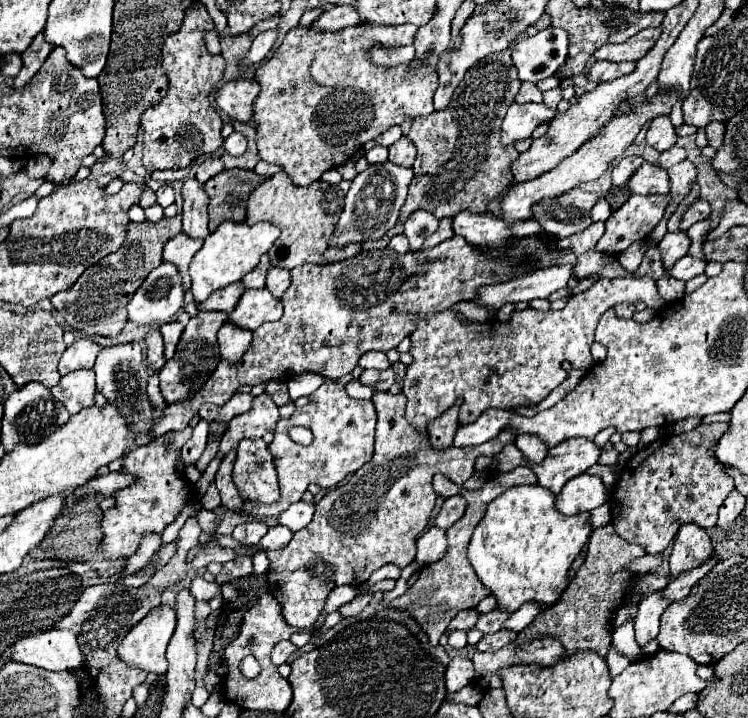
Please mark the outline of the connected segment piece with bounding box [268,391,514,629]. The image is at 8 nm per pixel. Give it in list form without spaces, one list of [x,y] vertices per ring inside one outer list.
[[[376,391],[372,403],[378,413],[372,459],[344,485],[326,491],[316,503],[314,519],[294,533],[286,549],[268,551],[270,593],[280,601],[282,615],[292,627],[314,629],[328,593],[334,587],[358,587],[386,563],[394,563],[402,569],[414,563],[416,537],[426,527],[436,503],[436,493],[432,489],[434,475],[442,473],[452,483],[462,485],[472,475],[476,457],[494,457],[504,445],[514,441],[510,431],[506,431],[476,447],[428,451],[428,437],[420,437],[418,431],[404,421],[404,393]]]

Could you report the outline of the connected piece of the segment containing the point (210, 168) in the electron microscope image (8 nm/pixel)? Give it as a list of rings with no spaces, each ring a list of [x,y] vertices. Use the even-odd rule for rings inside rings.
[[[206,159],[206,161],[202,161],[200,165],[198,165],[198,169],[196,169],[196,181],[200,183],[200,185],[204,185],[208,179],[212,179],[214,175],[218,175],[220,171],[224,169],[224,165],[222,165],[222,161],[220,159]]]

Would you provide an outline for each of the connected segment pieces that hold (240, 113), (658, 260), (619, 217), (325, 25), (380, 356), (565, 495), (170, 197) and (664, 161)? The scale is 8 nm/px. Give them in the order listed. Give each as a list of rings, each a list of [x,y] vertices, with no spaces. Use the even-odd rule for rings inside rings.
[[[236,79],[216,91],[218,107],[238,123],[248,123],[248,105],[258,95],[260,87],[252,79]]]
[[[648,247],[646,255],[644,255],[644,261],[640,263],[640,269],[632,271],[632,275],[636,275],[636,277],[654,277],[654,279],[660,279],[664,275],[662,257],[660,257],[658,247]]]
[[[632,195],[606,221],[606,233],[598,241],[600,253],[622,253],[630,243],[646,239],[658,225],[670,195]]]
[[[336,5],[330,11],[324,11],[318,19],[314,19],[310,29],[338,31],[338,29],[352,27],[352,25],[358,25],[358,23],[360,23],[360,17],[354,9],[350,9],[350,5]]]
[[[370,351],[370,353],[364,353],[358,361],[358,365],[362,369],[388,369],[390,367],[390,361],[386,359],[386,353],[380,353],[380,351]]]
[[[582,473],[558,493],[556,507],[564,515],[576,515],[582,511],[592,511],[606,501],[606,487],[598,475]]]
[[[162,185],[156,191],[156,203],[162,205],[162,207],[168,207],[168,205],[174,203],[174,189],[172,189],[172,185]]]
[[[674,145],[674,147],[670,147],[670,149],[660,153],[660,159],[656,161],[656,165],[662,167],[662,169],[670,169],[672,165],[676,165],[676,163],[680,163],[684,159],[686,159],[686,151],[682,147]]]

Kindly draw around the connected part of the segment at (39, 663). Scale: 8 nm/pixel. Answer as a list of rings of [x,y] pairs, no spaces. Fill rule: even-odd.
[[[58,629],[22,637],[22,641],[10,649],[10,659],[48,671],[68,671],[84,665],[76,635]]]

